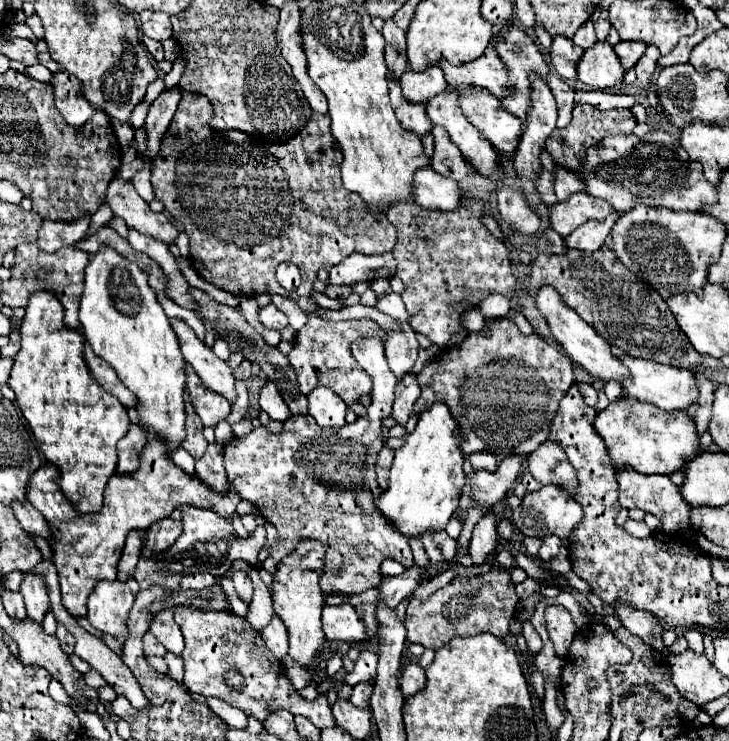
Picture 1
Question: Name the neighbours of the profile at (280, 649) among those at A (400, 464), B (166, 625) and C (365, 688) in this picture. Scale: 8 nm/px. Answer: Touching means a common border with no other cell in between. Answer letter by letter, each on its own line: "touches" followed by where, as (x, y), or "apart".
A: apart
B: apart
C: apart

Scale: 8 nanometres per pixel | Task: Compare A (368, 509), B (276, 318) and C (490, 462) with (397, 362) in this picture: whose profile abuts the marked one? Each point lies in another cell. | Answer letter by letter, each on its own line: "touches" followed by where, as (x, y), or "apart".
A: touches (388, 363)
B: apart
C: apart

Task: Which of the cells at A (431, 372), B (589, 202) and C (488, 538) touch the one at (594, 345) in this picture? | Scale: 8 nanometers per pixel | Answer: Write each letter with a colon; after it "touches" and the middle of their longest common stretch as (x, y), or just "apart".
A: touches (564, 352)
B: apart
C: apart

